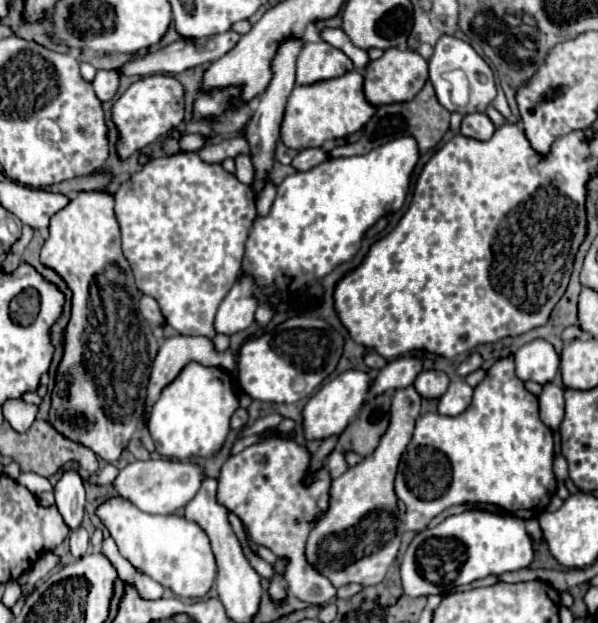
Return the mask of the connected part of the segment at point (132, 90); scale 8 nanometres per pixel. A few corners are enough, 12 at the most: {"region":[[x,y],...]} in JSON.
{"region":[[147,76],[113,104],[117,152],[129,158],[177,128],[183,86]]}

